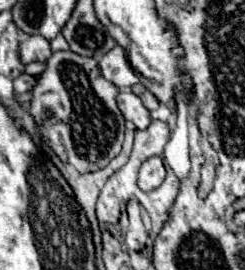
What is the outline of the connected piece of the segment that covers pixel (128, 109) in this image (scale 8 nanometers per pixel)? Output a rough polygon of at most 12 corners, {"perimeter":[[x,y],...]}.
{"perimeter":[[131,90],[117,96],[123,116],[145,130],[151,124],[149,110]]}

